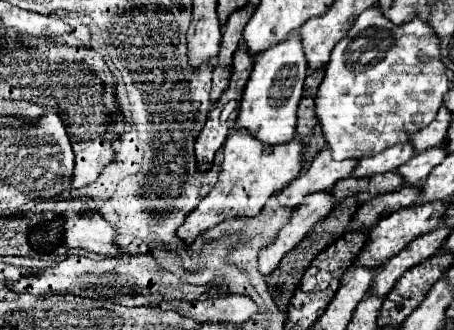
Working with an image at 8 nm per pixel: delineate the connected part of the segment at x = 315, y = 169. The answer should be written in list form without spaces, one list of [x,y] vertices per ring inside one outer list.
[[[324,149],[318,153],[318,157],[310,163],[306,173],[300,173],[288,187],[284,187],[278,193],[278,201],[282,207],[294,209],[300,207],[302,199],[314,191],[330,191],[336,181],[350,177],[350,171],[354,169],[356,159],[344,159],[334,161],[330,155],[330,149]]]

